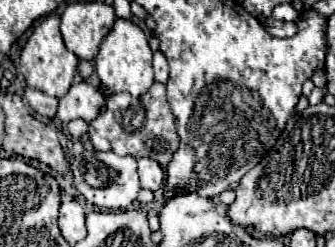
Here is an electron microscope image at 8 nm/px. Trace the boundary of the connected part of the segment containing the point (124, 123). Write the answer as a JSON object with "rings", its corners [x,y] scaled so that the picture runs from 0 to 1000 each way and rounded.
{"rings":[[[460,336],[448,368],[412,401],[388,377],[346,377],[316,401],[316,449],[269,498],[269,563],[287,611],[340,611],[346,628],[394,628],[406,644],[442,636],[496,676],[531,603],[531,538],[496,401],[496,352]]]}

